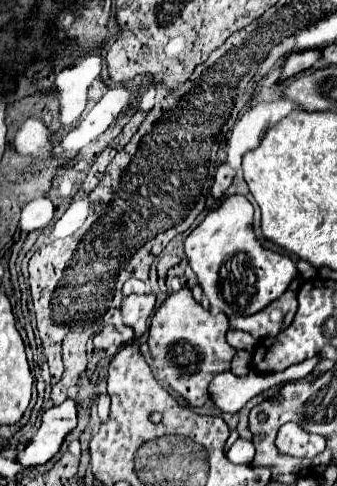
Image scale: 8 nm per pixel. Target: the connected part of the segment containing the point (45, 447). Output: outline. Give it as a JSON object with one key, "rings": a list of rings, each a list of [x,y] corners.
{"rings":[[[65,400],[63,404],[45,410],[41,416],[41,426],[33,440],[29,440],[27,446],[17,452],[17,462],[23,468],[45,464],[59,452],[63,438],[77,426],[75,400]]]}

